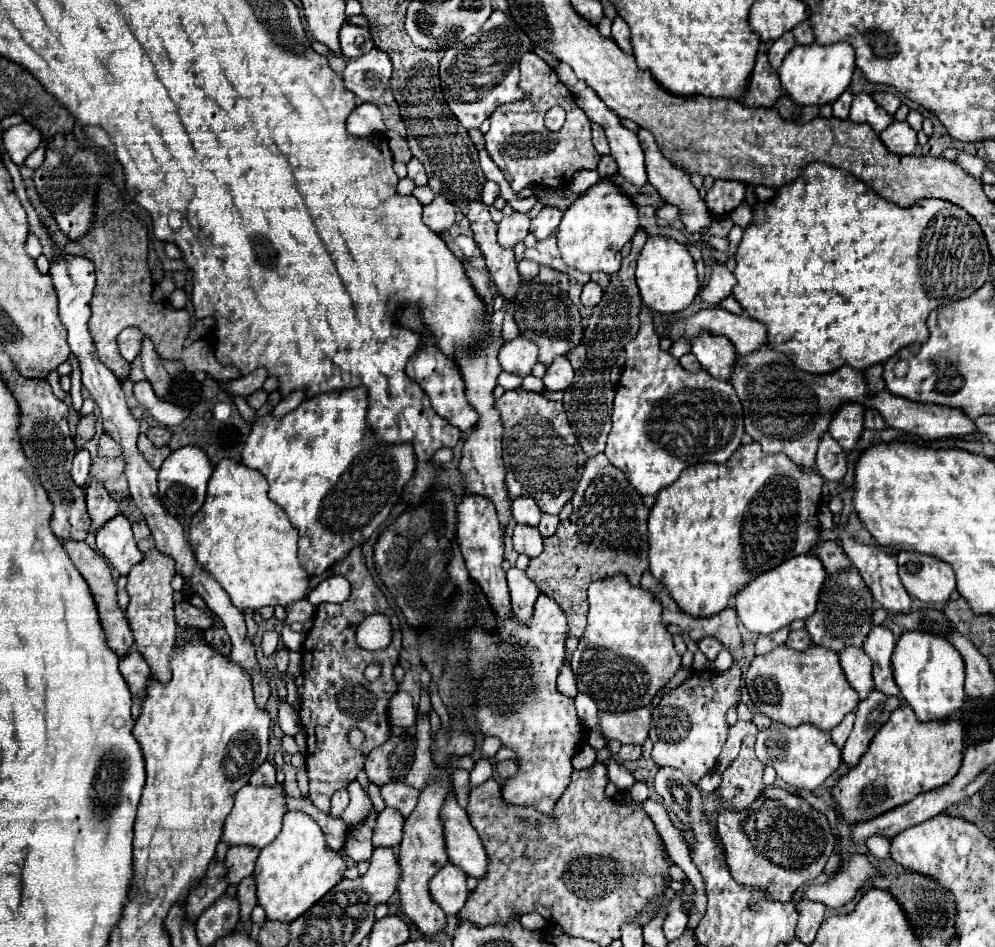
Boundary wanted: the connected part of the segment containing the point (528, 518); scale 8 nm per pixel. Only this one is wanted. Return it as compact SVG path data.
M519 496L519 498L513 500L513 520L517 524L537 526L539 516L541 516L541 510L531 496Z

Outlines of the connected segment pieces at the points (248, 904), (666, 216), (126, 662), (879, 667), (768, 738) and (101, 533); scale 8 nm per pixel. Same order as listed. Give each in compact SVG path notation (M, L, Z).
M247 876L239 882L237 898L241 902L241 922L245 922L245 920L249 920L251 910L257 906L257 886L255 886L253 876Z
M665 204L655 214L657 214L657 218L667 220L667 222L677 222L679 220L679 208L677 206L671 206L671 204Z
M131 648L131 652L119 660L119 672L123 674L123 678L127 682L127 688L131 690L131 696L133 696L131 716L137 718L139 712L141 712L141 700L145 696L147 680L151 678L149 666L143 660L143 656L135 648Z
M873 626L863 644L863 650L873 662L875 688L887 696L899 696L899 686L895 684L891 666L891 654L895 650L895 638L891 630L885 626Z
M773 722L767 730L761 730L757 734L755 752L757 758L765 766L773 766L777 776L783 778L789 786L799 786L805 790L815 790L821 786L841 764L841 750L833 744L831 734L819 730L813 724L787 728L779 722Z
M113 516L95 532L95 536L97 552L119 574L129 574L129 570L143 560L143 554L137 548L137 542L131 532L131 522L127 520L127 516Z

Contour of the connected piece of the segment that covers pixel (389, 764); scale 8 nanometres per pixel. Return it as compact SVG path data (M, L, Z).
M391 736L385 744L375 748L367 756L365 772L371 784L383 786L389 782L405 780L415 754L415 738L413 736Z

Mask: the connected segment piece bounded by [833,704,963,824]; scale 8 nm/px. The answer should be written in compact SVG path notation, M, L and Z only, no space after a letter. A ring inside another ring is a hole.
M901 704L887 724L875 734L871 748L859 766L833 788L833 798L845 820L857 824L871 820L887 810L907 804L917 794L947 784L963 762L963 724L957 716L945 720L919 722L909 704Z

